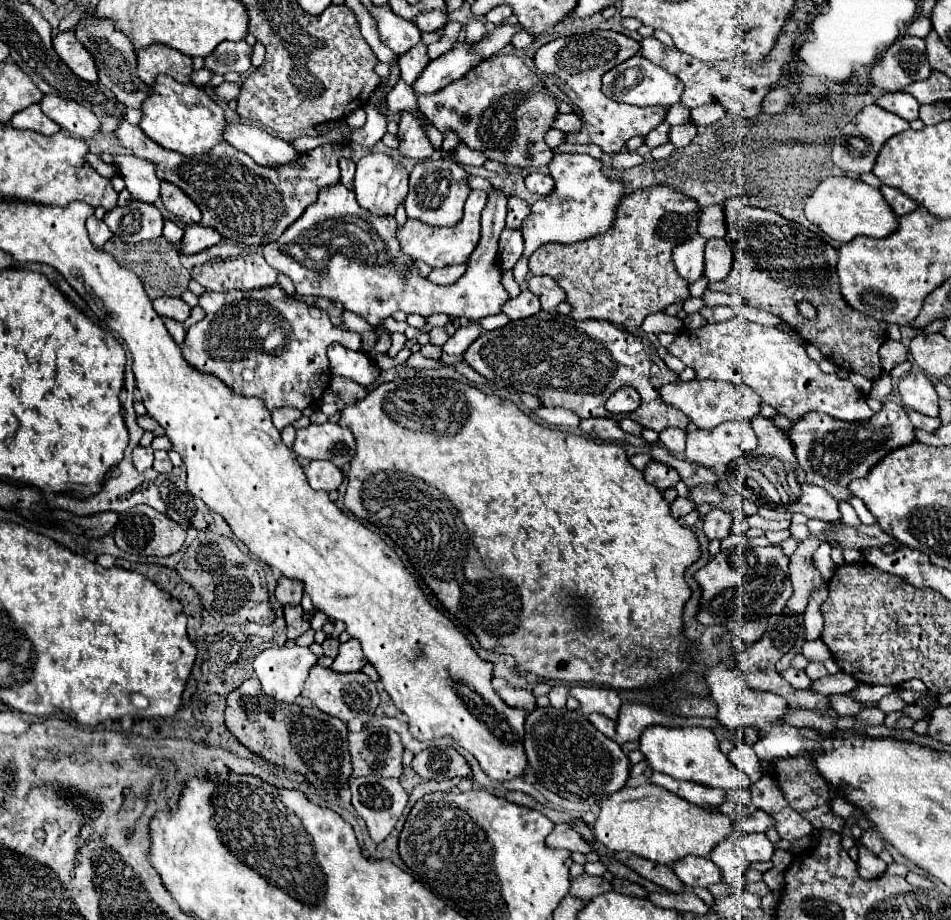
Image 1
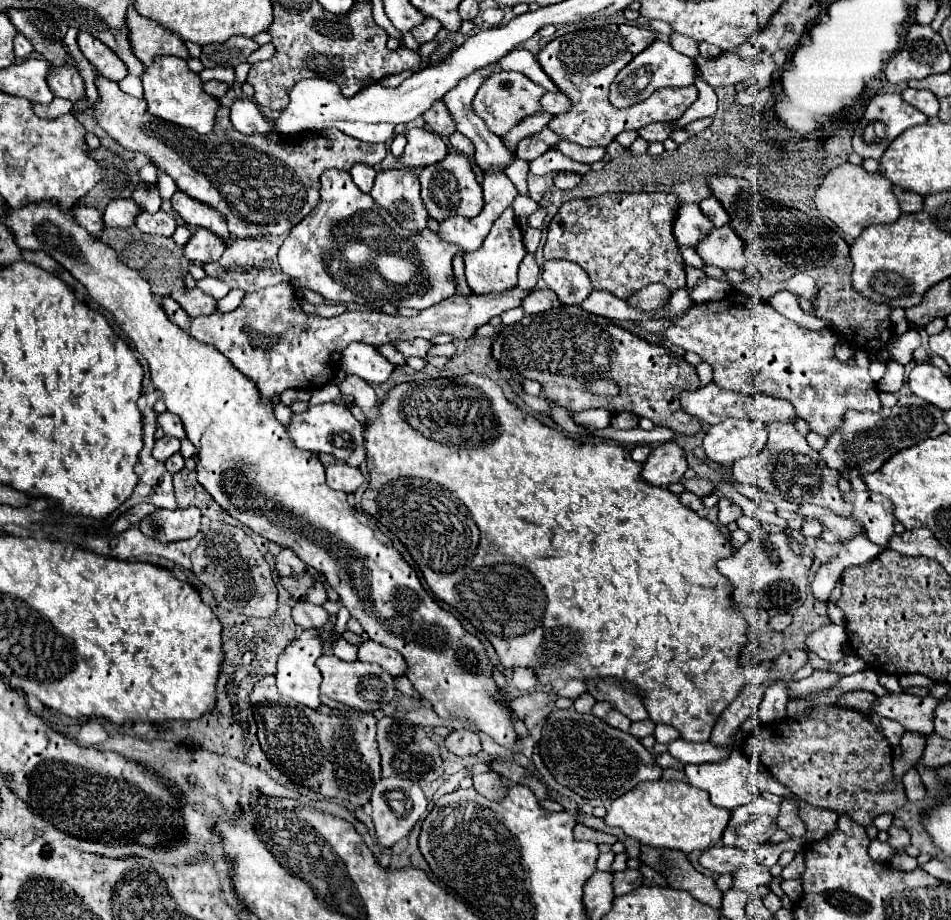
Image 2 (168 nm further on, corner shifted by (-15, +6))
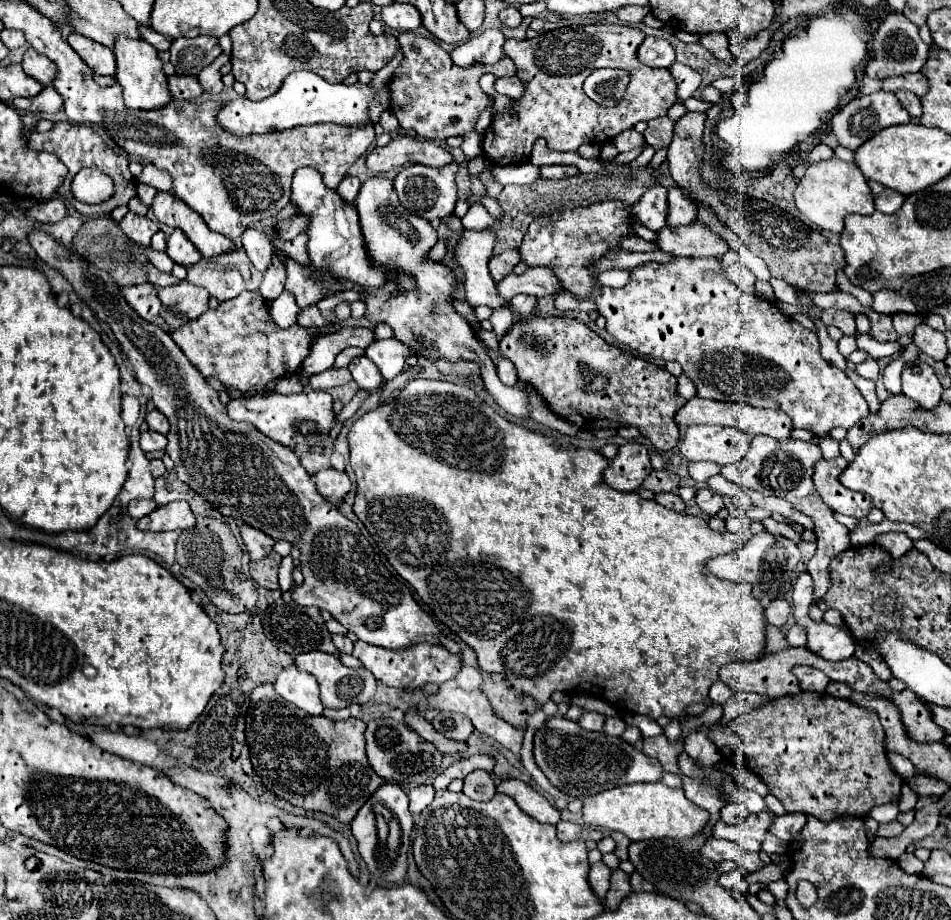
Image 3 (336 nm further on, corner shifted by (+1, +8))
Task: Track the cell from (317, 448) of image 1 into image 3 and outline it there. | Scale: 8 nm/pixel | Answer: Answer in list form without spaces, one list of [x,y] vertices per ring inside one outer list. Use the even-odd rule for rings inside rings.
[[[308,389],[298,395],[272,393],[272,395],[254,395],[248,399],[232,399],[226,405],[226,409],[234,421],[252,423],[258,431],[282,443],[284,447],[326,445],[336,417],[336,411],[332,409],[332,397],[326,391],[316,391],[316,389]]]

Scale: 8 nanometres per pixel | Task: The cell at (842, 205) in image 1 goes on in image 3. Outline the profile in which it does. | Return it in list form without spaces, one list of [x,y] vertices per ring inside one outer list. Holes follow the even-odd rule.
[[[838,157],[808,165],[804,177],[794,189],[794,203],[798,211],[806,215],[818,229],[830,233],[840,233],[844,227],[844,217],[850,213],[870,215],[876,211],[868,181],[862,171],[854,163],[840,161]]]

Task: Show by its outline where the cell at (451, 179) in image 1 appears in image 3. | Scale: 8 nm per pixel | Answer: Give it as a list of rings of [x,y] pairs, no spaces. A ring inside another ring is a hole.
[[[448,163],[440,169],[426,167],[426,165],[410,165],[402,169],[394,179],[394,189],[398,191],[402,207],[412,211],[414,215],[432,221],[432,219],[444,219],[454,213],[454,205],[458,199],[458,187],[456,187],[456,173],[458,165]]]

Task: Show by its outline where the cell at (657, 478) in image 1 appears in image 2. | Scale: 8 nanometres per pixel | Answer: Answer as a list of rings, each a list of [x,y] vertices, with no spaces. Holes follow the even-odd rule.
[[[666,441],[650,451],[640,477],[650,485],[668,487],[670,483],[678,483],[686,469],[688,463],[684,459],[682,447],[678,447],[678,443],[674,441]]]

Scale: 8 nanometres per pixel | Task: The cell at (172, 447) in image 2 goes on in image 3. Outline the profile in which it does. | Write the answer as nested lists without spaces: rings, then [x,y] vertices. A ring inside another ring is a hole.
[[[146,431],[140,435],[140,449],[144,453],[152,453],[152,451],[160,451],[166,447],[166,437],[154,431]]]

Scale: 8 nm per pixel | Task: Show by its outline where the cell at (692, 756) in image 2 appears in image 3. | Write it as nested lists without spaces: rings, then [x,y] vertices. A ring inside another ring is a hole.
[[[678,719],[670,721],[670,723],[666,725],[666,729],[664,729],[664,735],[666,735],[666,739],[668,739],[670,743],[678,741],[678,739],[682,737],[682,725],[680,725],[680,721],[678,721]]]

